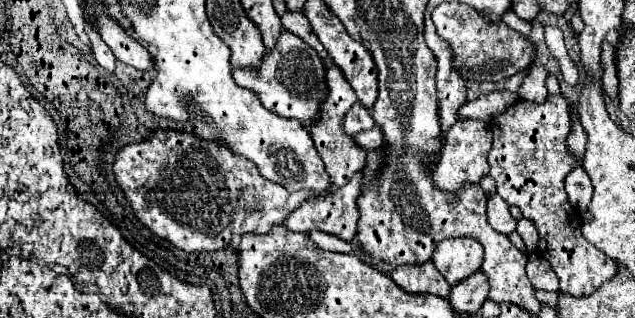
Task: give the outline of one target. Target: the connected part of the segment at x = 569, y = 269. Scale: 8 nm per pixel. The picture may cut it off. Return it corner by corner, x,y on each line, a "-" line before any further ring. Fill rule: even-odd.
549,95
545,103
533,103
521,99
491,121
491,131
493,131
493,147
489,151
489,165
491,165
489,175
497,183
497,193
505,199
507,205
517,205
523,217
535,223
539,231
537,251
541,253
543,259
551,263
553,271
559,277
561,291
575,297
593,293
601,283
605,283
617,273
617,263
609,259
605,253
601,253
595,245
585,241
585,237
581,235
581,223
583,223
581,213
573,209
563,189
565,175
577,165
577,161
573,161
573,155
565,151
565,133
569,133
569,101
563,95

